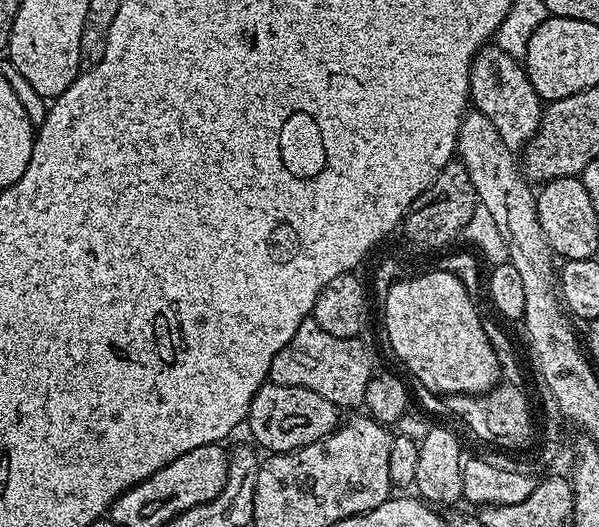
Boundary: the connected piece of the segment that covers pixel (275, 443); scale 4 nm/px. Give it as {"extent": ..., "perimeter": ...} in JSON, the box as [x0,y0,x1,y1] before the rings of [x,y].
{"extent":[246,382,341,453],"perimeter":[[[265,382],[250,402],[246,428],[252,431],[255,443],[261,449],[269,448],[269,453],[296,452],[335,432],[341,423],[340,416],[341,409],[326,402],[322,394],[314,394],[314,390]]]}

